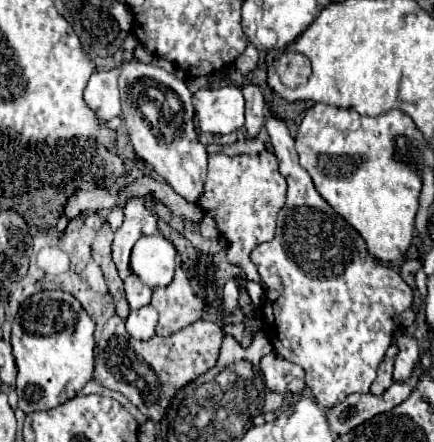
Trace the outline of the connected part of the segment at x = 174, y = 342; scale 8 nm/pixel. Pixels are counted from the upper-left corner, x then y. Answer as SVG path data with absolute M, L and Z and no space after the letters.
M114 315L104 325L98 341L92 379L112 391L120 391L150 421L160 423L162 411L168 407L174 393L216 365L222 337L224 331L220 325L212 321L196 321L170 337L150 337L148 341L138 341L124 329L124 321Z

